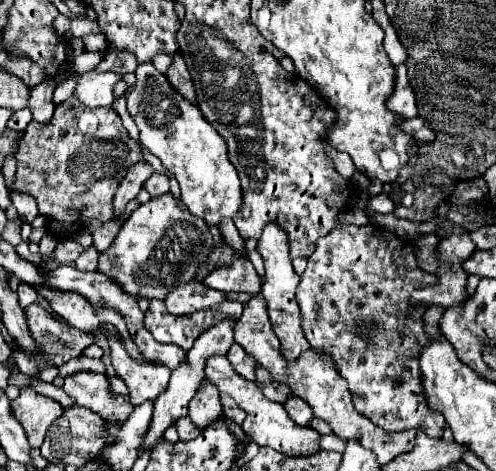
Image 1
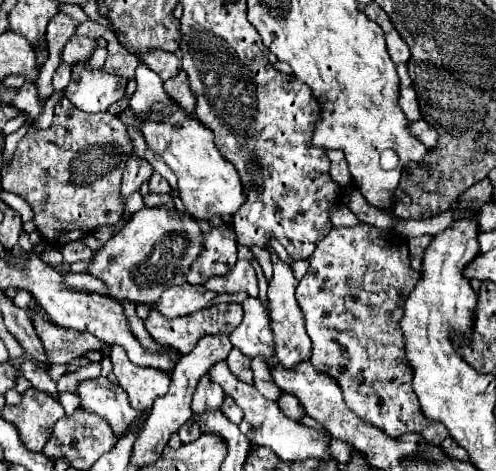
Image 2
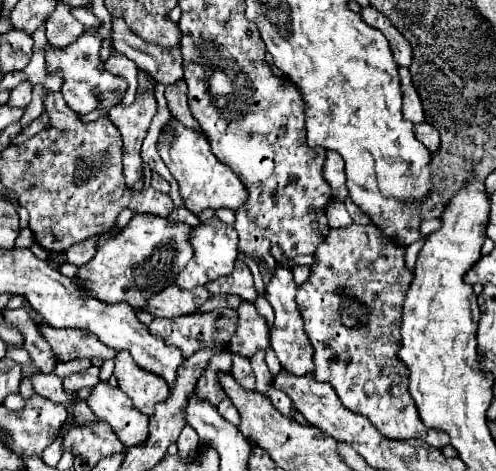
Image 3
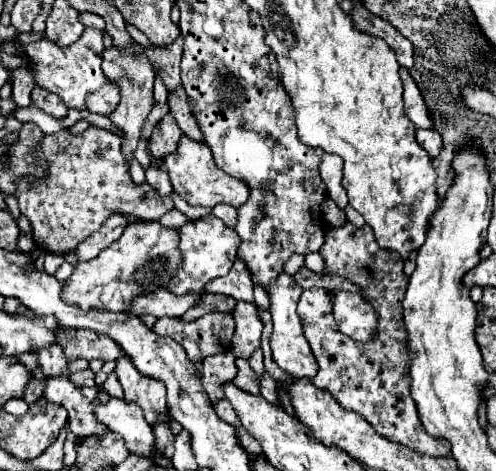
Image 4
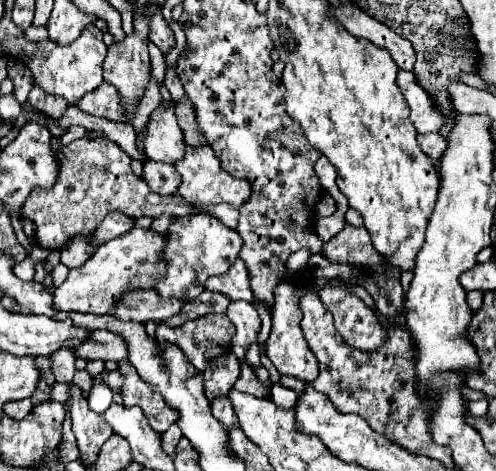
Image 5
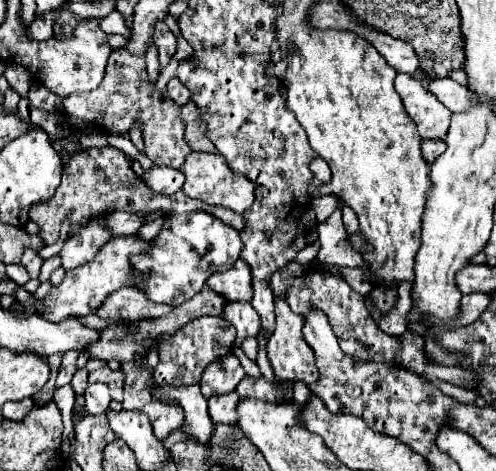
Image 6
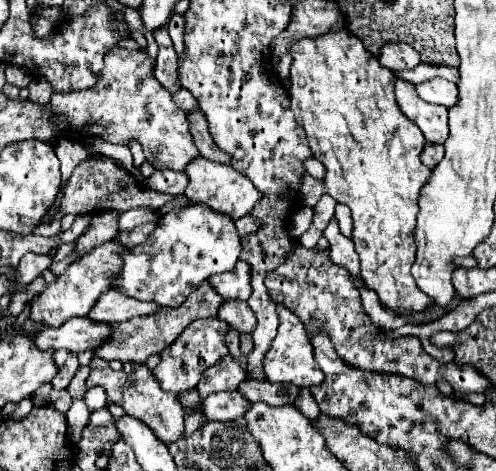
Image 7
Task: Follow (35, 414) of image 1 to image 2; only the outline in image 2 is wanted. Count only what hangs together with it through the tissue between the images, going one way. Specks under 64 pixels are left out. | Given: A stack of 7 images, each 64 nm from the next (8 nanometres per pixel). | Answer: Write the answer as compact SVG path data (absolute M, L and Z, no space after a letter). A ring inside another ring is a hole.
M28 388L22 394L20 404L6 406L2 410L2 418L18 426L24 446L34 452L42 452L54 422L62 416L64 408L58 404L58 400L36 388Z

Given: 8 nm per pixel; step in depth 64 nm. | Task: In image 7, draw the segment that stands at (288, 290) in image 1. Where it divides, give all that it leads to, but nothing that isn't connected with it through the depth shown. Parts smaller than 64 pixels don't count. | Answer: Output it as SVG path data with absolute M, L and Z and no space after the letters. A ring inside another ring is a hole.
M276 304L276 312L280 318L280 326L278 326L276 340L272 342L272 348L266 352L266 358L264 358L266 378L270 382L290 382L290 384L296 384L300 388L318 386L324 380L324 374L320 372L320 368L314 362L312 344L308 342L302 320L296 314L292 314L288 308L284 308L282 304Z

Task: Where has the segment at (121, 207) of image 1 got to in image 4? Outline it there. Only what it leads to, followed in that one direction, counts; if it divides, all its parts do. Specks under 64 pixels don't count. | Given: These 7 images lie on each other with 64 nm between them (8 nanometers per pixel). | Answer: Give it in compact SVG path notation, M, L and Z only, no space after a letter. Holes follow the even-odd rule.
M106 48L104 56L102 56L102 70L104 74L120 86L122 92L122 100L116 106L116 112L112 112L110 120L114 122L116 128L122 130L122 152L126 158L126 164L130 166L130 162L134 160L134 152L138 148L140 136L142 136L142 128L144 122L150 114L150 110L154 108L154 96L152 96L152 84L154 84L154 72L152 72L152 64L148 62L148 58L136 56L134 54L136 48L128 48L128 50L118 50L118 48Z

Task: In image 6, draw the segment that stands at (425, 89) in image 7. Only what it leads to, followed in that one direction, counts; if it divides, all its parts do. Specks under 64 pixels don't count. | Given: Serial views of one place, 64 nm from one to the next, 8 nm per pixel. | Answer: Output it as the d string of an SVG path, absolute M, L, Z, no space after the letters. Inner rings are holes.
M452 78L430 82L428 92L434 94L450 112L464 112L472 108L472 104L476 104L476 92L468 90L468 86L454 82Z

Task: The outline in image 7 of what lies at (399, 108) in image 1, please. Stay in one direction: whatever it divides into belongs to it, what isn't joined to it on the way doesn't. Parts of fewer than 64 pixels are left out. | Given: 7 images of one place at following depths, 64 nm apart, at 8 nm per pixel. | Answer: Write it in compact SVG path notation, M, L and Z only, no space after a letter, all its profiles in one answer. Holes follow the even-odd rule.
M402 78L396 80L396 102L400 110L416 122L428 142L446 142L448 138L448 110L420 100L416 86Z

